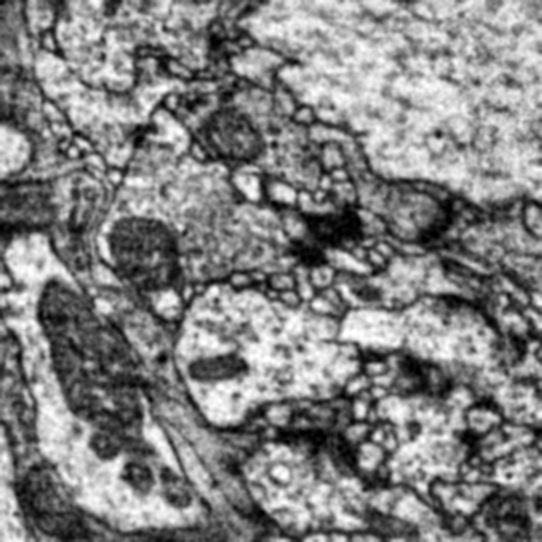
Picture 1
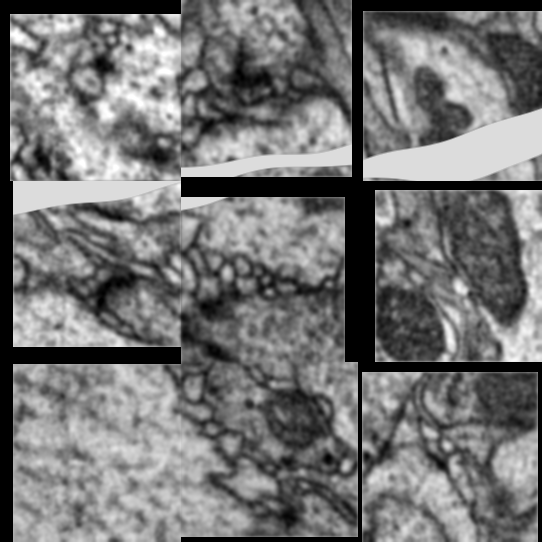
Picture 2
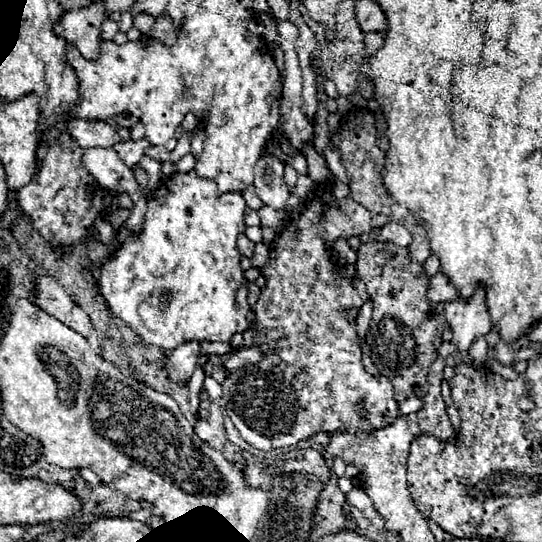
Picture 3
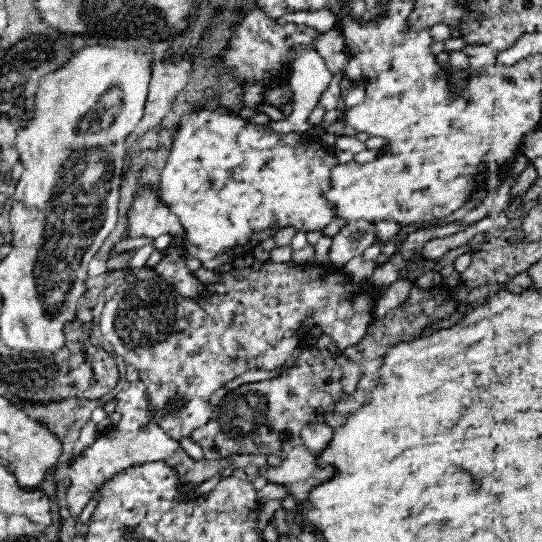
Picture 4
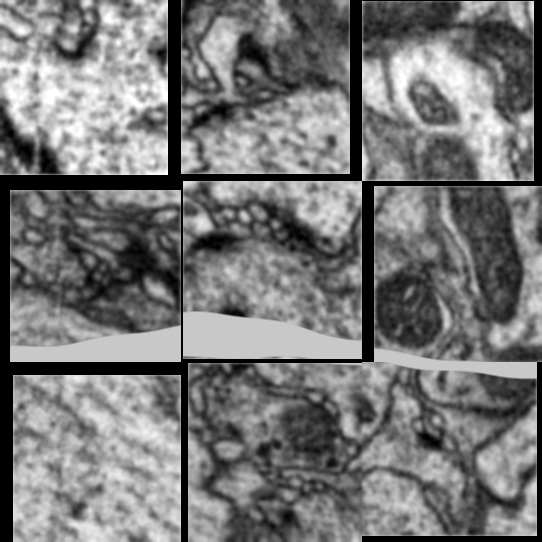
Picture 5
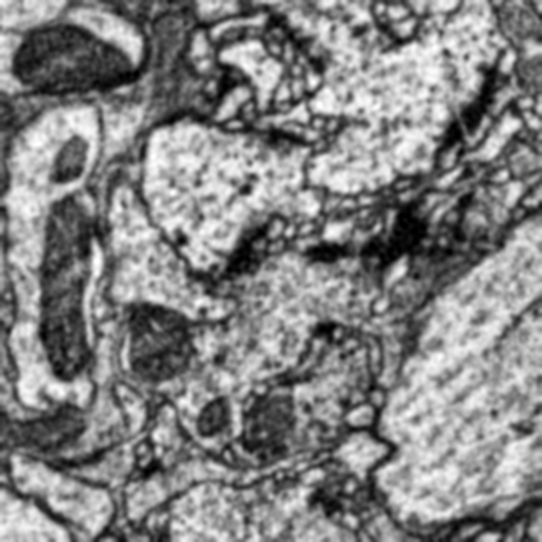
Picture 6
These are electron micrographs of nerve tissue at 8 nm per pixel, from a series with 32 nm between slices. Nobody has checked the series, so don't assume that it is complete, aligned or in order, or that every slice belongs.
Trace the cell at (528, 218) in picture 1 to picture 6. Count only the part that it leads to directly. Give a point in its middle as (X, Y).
(541, 193)

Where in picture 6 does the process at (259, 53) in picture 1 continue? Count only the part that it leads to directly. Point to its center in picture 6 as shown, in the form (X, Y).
(361, 451)

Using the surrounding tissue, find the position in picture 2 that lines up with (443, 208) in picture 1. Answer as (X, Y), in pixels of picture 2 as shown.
(106, 302)

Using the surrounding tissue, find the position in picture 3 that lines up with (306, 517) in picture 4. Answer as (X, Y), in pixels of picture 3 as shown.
(513, 324)

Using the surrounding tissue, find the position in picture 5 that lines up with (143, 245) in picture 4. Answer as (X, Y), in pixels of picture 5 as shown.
(410, 241)

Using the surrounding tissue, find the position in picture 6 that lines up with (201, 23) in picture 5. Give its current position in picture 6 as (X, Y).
(273, 45)

